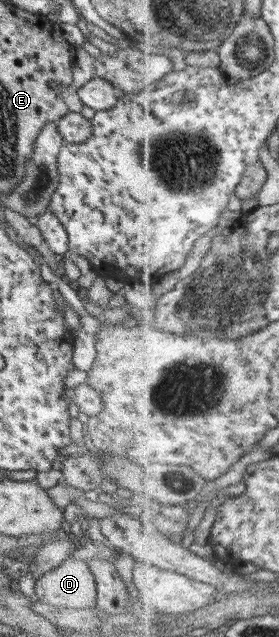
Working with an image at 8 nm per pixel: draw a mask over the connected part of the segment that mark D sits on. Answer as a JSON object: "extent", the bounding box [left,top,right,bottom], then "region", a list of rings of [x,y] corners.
{"extent":[35,556,95,609],"region":[[[68,556],[56,568],[35,580],[39,602],[58,608],[84,609],[95,606],[95,582],[86,562]]]}

